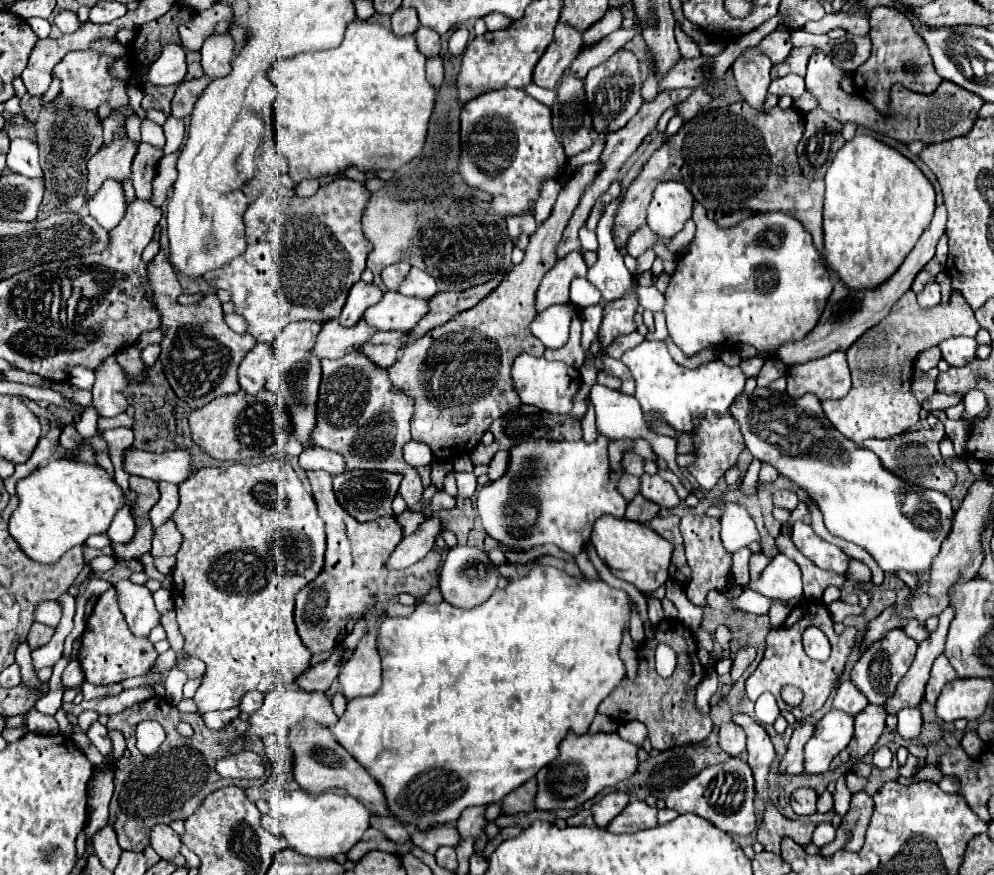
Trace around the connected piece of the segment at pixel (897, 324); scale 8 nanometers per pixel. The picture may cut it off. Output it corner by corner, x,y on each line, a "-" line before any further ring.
912,291
904,293
896,309
846,351
852,371
852,389
838,401
824,401
824,413
840,433
856,443
866,439
890,439
910,431
920,419
920,403
912,393
916,357
948,337
976,337
976,333
978,323
974,311
958,291
952,291
946,303
938,303
932,309
922,309

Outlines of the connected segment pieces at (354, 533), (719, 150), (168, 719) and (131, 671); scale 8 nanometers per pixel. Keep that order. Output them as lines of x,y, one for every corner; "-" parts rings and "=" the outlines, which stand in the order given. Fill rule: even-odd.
306,471
306,475
312,485
318,513
326,523
326,559
320,575
296,593
294,623
298,625
302,643
312,655
316,655
334,649
340,643
342,633
352,631
366,607
388,605
400,593
408,593
420,601
432,587
438,585
436,569
440,565
440,553
430,551
428,557
416,565
402,571
390,571
386,561
402,539
402,529
398,521
394,521
396,517
390,515
376,521
358,523
338,505
332,491
332,477
328,473
=
734,103
720,109
710,109
684,123
682,129
670,137
644,165
640,175
626,191
624,205
620,205
614,221
614,233
620,243
646,223
646,209
652,193
662,181
680,181
688,187
698,203
706,209
732,213
736,209
754,211
782,211
798,217
812,233
814,245
822,253
822,205
824,181
806,179
796,159
796,145
804,133
804,115
796,109
782,111
774,107
770,113
760,113
748,103
-
782,163
786,179
778,181
776,167
=
152,697
140,703
130,705
124,709
124,713
118,713
116,717
110,717
106,723
108,729
118,729
126,737
126,745
132,753
132,757
116,761
116,769
120,773
114,773
114,795
110,801
110,819
108,825
116,831
118,843
124,851
144,851
150,845
150,829
156,823
172,823
176,819
188,819
202,801
228,785
234,785
232,779
220,779
214,765
218,759
226,755
226,751
236,749
248,749
264,755
262,739
246,735
248,721
234,719
228,727
220,731
212,731
204,725
202,717
198,713
180,713
176,707
168,705
162,697
-
144,719
158,721
166,731
166,741
160,745
160,751
154,755
142,755
136,749
136,725
-
180,721
186,721
192,725
194,735
190,739
184,739
176,733
176,725
=
108,589
96,599
96,609
92,609
86,629
80,639
80,651
78,651
78,661
84,673
84,679
92,685
110,685
116,681
124,681
128,677
138,677
150,671
154,665
158,653
154,645
150,643
148,637
136,637
126,621
124,615
120,613
116,605
116,593
114,589

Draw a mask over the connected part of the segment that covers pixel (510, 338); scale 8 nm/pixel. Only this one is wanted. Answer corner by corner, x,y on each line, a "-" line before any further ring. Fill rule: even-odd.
602,161
578,167
564,183
550,217
538,225
534,235
530,235
524,261
512,267
500,287
480,301
480,305
456,315
452,321
408,343
402,359
388,369
392,383
416,399
412,439
426,443
438,461
456,461
458,457
470,455
480,443
482,435
490,429
492,421
520,405
520,397
516,397
510,379
512,361
520,353
540,357
546,349
530,331
530,323
536,317
536,289
550,267
556,265
556,243
560,241
562,231
578,207
584,191
602,169
-
458,413
470,413
470,423
454,427
452,417

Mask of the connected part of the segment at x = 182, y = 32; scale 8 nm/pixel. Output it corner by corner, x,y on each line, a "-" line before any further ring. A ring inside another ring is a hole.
216,3
210,9
196,13
188,23
182,23
178,27
180,41
188,51
200,51
202,43
210,35
228,33
232,19
234,19
234,13
232,13
230,5

